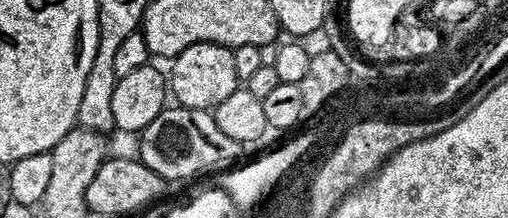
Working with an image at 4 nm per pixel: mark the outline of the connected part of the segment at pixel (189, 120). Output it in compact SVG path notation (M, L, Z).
M165 107L158 118L154 118L154 122L150 122L150 126L139 133L138 140L138 158L166 182L188 180L191 176L200 176L203 172L210 171L211 168L223 169L239 161L239 156L246 152L245 144L230 138L230 134L222 134L215 115L206 108Z

